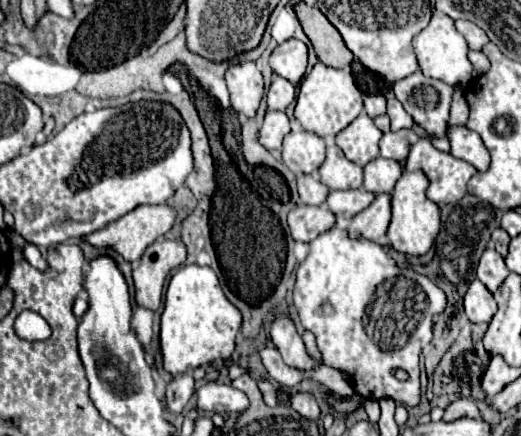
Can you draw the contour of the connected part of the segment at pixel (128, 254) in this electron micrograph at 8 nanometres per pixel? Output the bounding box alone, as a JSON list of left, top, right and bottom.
[82,205,176,263]

